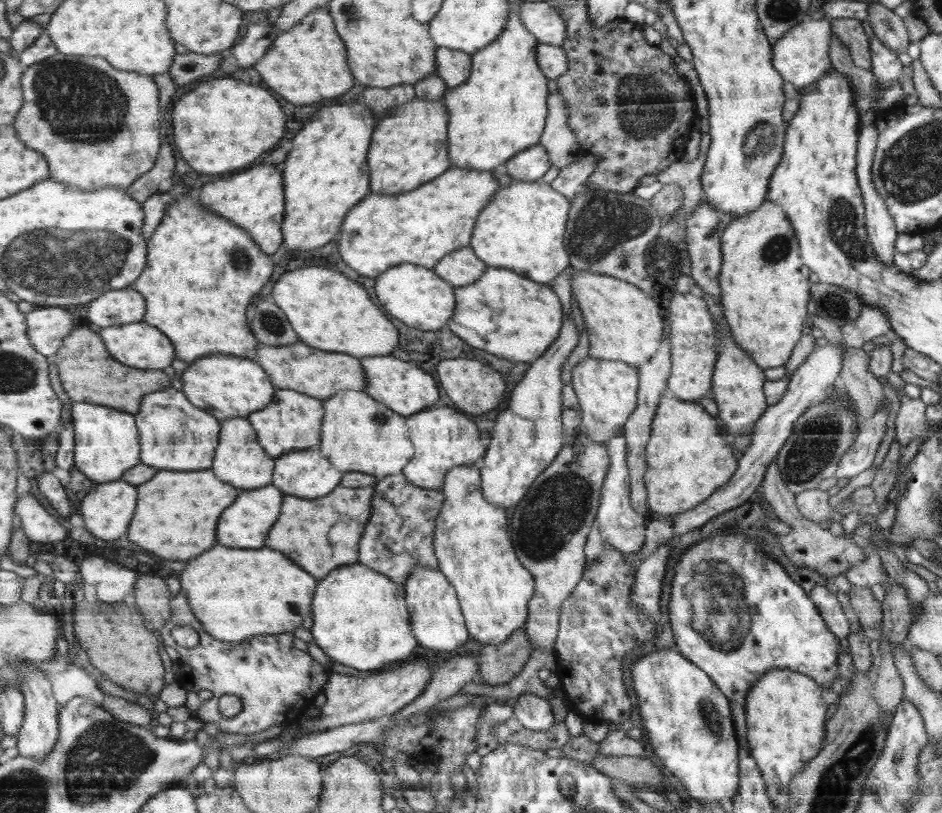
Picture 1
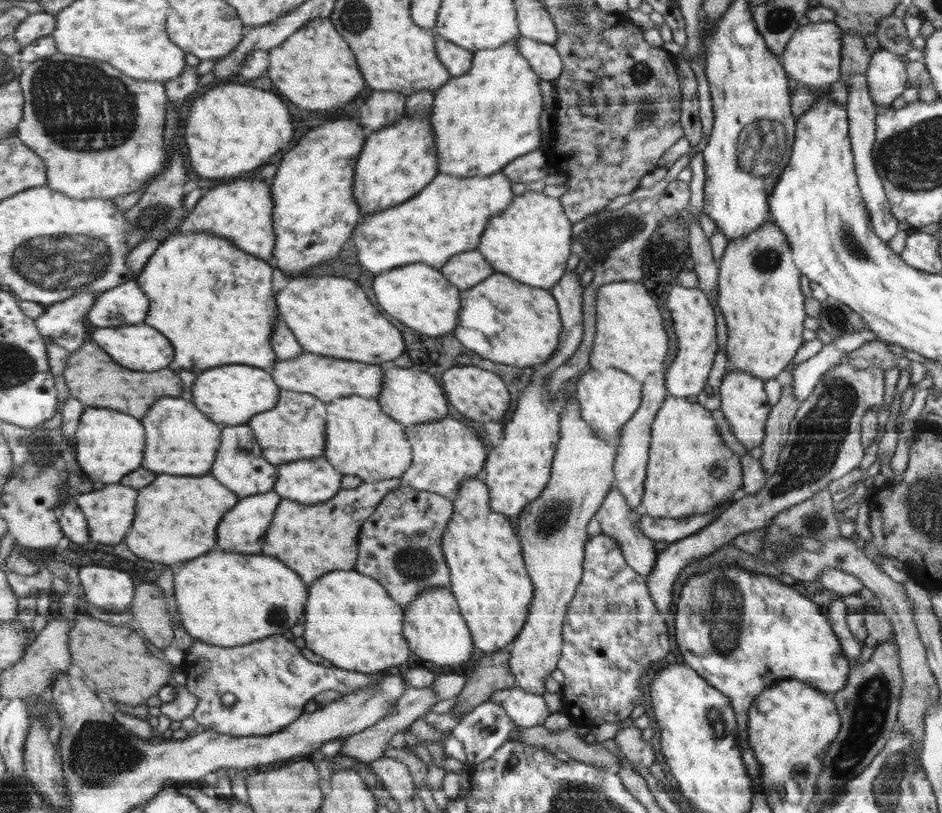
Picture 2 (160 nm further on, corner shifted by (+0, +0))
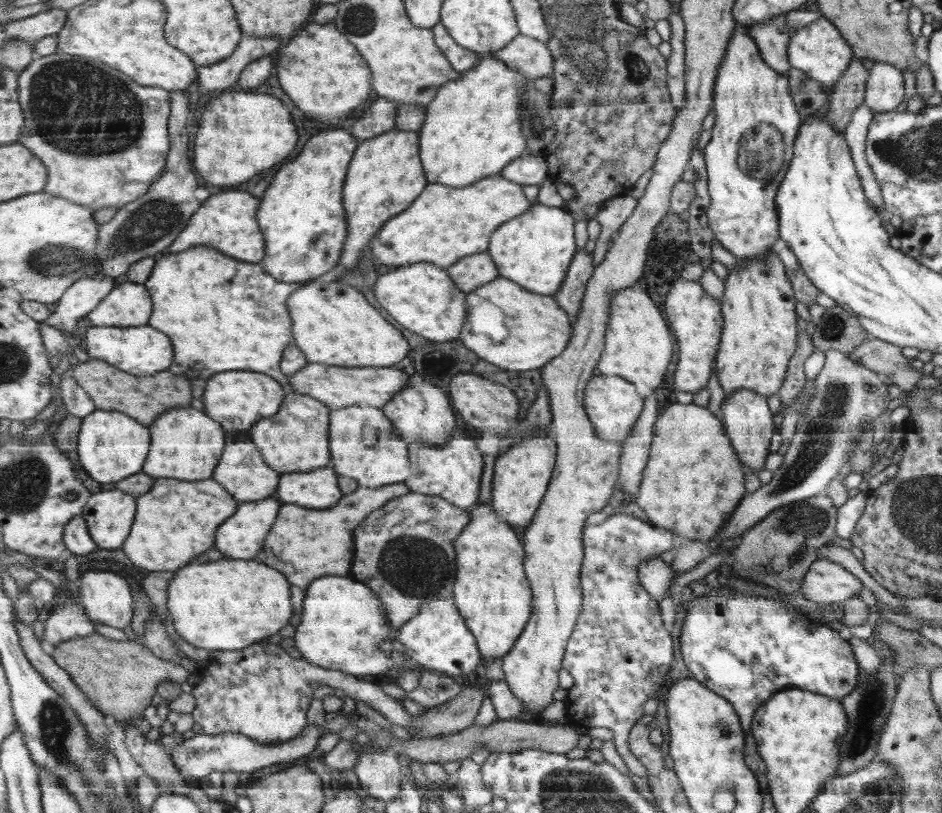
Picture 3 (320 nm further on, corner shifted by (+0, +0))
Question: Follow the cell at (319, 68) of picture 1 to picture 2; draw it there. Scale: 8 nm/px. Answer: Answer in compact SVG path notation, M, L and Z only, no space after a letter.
M328 18L313 19L306 26L304 32L291 36L288 44L282 44L274 50L276 62L270 64L268 78L290 102L306 110L330 110L354 100L356 94L362 92L364 80L346 40L334 30Z

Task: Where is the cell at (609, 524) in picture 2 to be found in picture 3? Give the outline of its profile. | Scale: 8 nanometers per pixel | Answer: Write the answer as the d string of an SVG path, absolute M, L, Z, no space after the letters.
M656 557L641 562L639 576L643 588L659 603L670 589L674 571L668 559Z

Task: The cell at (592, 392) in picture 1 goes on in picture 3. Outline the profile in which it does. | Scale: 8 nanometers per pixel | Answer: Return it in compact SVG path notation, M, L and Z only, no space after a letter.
M596 375L596 378L592 378L587 383L585 396L587 416L595 425L595 432L598 436L602 437L604 442L622 443L626 441L643 412L642 402L644 402L644 398L639 395L635 384L621 376Z

